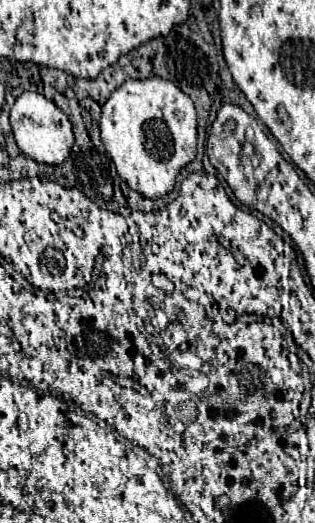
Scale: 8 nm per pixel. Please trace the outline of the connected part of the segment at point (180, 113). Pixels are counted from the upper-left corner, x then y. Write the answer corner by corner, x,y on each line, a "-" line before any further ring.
162,77
126,79
102,105
100,117
102,143
112,157
118,175
144,197
162,197
174,189
180,169
196,157
196,109
192,99
172,81

